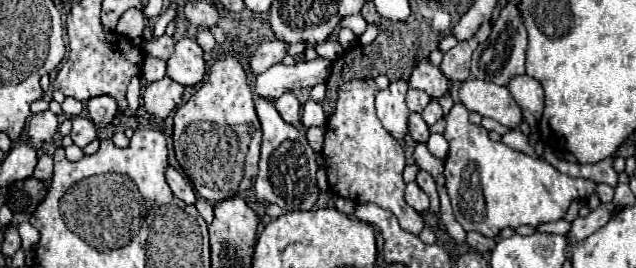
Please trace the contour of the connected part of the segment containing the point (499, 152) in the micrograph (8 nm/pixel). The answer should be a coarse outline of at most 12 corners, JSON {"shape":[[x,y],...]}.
{"shape":[[448,114],[446,188],[466,232],[562,220],[592,180]]}

